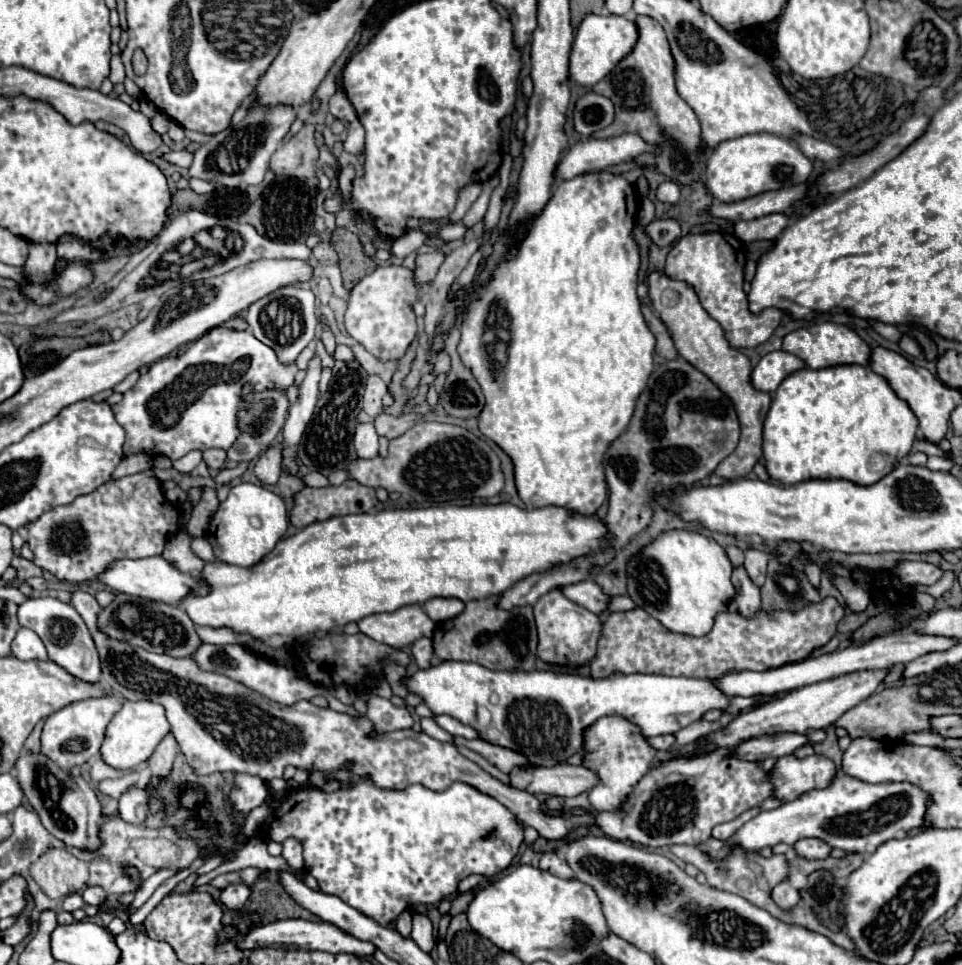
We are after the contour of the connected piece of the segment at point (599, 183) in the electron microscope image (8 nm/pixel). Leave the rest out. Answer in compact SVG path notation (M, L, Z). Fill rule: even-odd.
M597 172L597 174L581 174L571 180L561 180L555 186L553 196L543 208L543 212L531 222L527 238L517 244L511 260L501 260L501 264L493 272L491 282L481 290L481 296L471 302L467 318L461 324L461 342L457 346L457 352L463 364L471 370L471 374L483 388L485 396L485 408L477 418L479 430L511 458L515 470L515 486L519 498L525 502L527 508L543 508L555 504L587 516L595 514L597 508L607 500L603 456L611 446L611 440L627 432L627 424L635 412L635 400L639 398L639 392L643 392L643 388L647 386L647 380L655 368L653 366L655 336L649 332L643 320L635 292L639 272L639 250L635 240L631 238L631 230L637 220L637 210L639 210L639 196L635 188L621 176Z

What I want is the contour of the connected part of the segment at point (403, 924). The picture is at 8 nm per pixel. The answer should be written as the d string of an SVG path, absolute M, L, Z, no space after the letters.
M405 910L405 912L397 918L395 926L397 926L397 932L399 932L403 938L409 938L409 934L411 934L411 914Z

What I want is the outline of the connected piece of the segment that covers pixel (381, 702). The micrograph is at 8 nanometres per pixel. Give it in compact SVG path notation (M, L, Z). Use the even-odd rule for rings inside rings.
M371 696L367 704L369 704L367 718L373 720L375 734L413 726L413 718L405 706L395 706L389 700L379 698L379 696Z

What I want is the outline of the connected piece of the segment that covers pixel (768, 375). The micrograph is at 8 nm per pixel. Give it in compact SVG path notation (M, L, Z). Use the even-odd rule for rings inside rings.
M783 350L769 352L753 368L751 382L753 382L753 386L757 390L763 390L763 392L773 394L779 388L779 384L791 372L797 372L797 370L803 370L803 368L805 368L805 362L801 358L797 358L795 354L789 354L789 352L783 352Z

